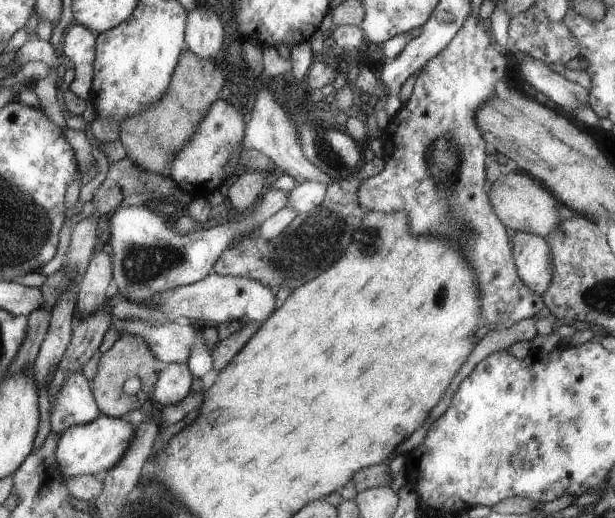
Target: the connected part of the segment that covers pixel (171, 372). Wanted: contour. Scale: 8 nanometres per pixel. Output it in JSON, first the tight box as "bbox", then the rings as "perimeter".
{"bbox":[152,363,193,407],"perimeter":[[[169,363],[159,373],[152,391],[152,402],[157,407],[176,406],[188,397],[192,383],[193,372],[187,364]]]}

